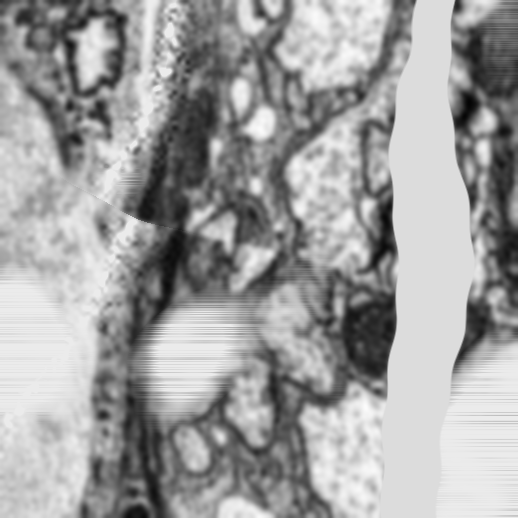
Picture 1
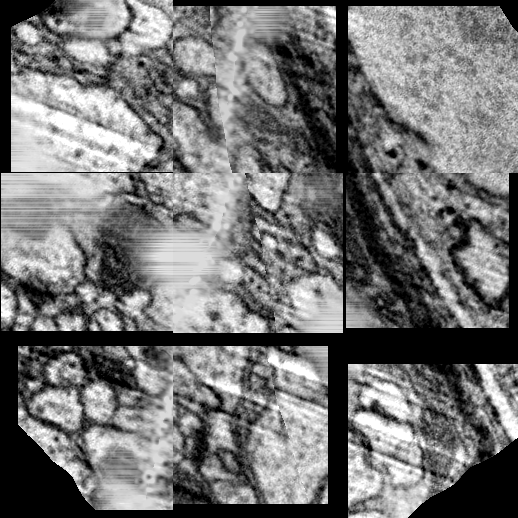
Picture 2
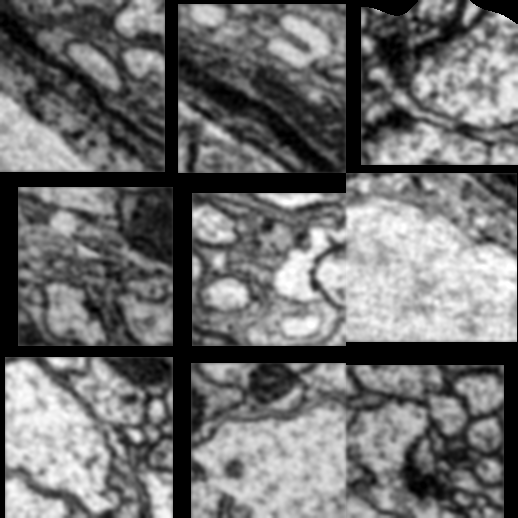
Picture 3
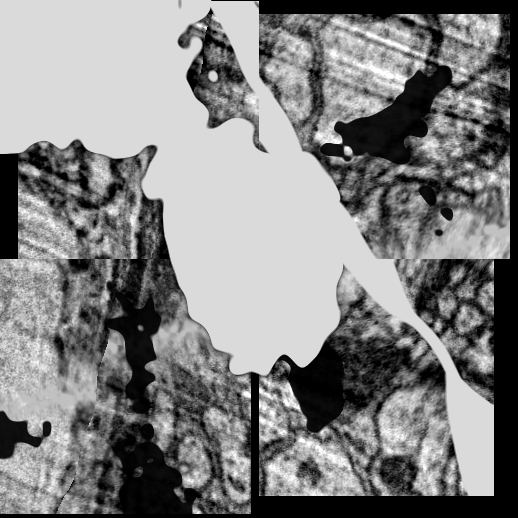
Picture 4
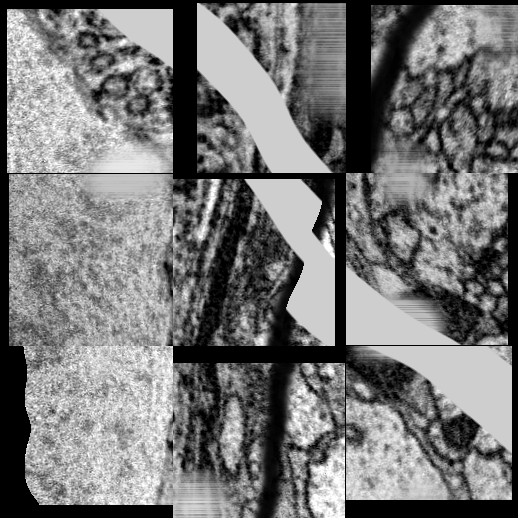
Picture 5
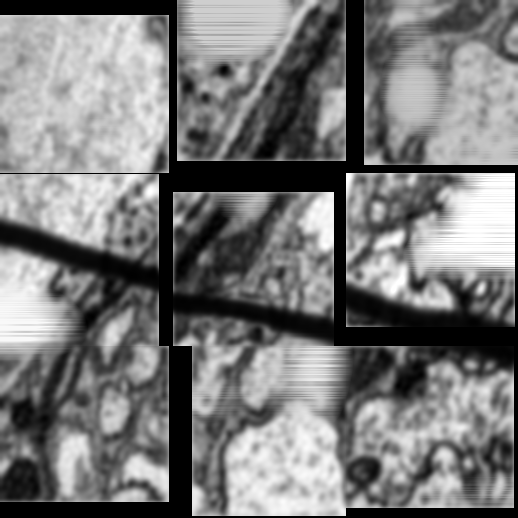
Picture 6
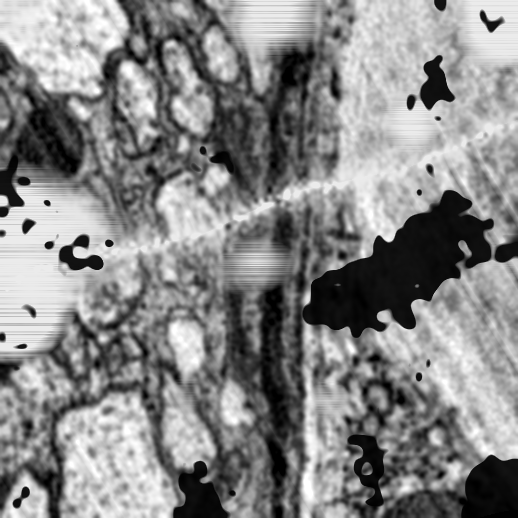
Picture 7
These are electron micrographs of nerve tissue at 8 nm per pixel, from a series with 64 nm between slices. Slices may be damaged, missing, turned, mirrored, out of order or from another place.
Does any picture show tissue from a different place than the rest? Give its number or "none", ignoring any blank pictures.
none

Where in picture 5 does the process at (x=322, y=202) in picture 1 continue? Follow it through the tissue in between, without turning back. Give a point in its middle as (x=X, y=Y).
(x=403, y=236)

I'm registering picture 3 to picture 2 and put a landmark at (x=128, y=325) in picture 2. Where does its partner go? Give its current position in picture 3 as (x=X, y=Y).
(x=443, y=505)

